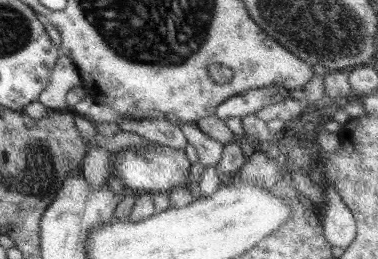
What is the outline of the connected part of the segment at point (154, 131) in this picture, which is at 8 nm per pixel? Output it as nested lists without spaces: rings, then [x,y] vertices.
[[[129,116],[116,120],[120,131],[140,134],[149,143],[163,145],[177,150],[184,150],[188,141],[177,124],[154,118],[152,120],[131,119]]]

